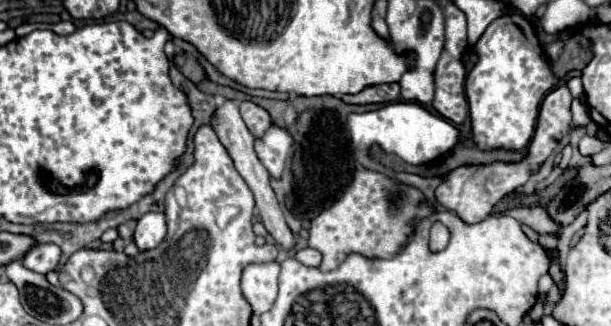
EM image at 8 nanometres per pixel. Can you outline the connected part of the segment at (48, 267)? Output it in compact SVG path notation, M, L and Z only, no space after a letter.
M42 243L34 245L22 259L22 265L36 273L54 271L60 259L60 247L56 243Z

